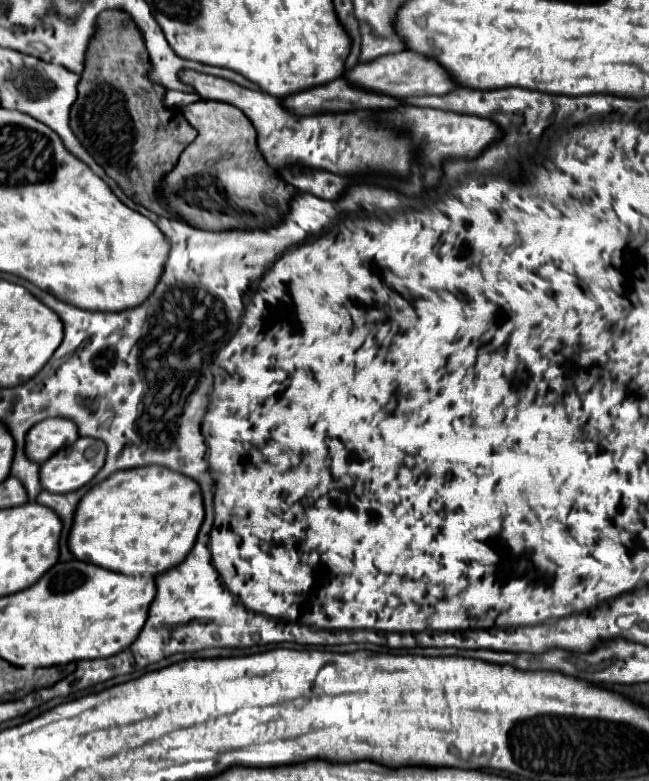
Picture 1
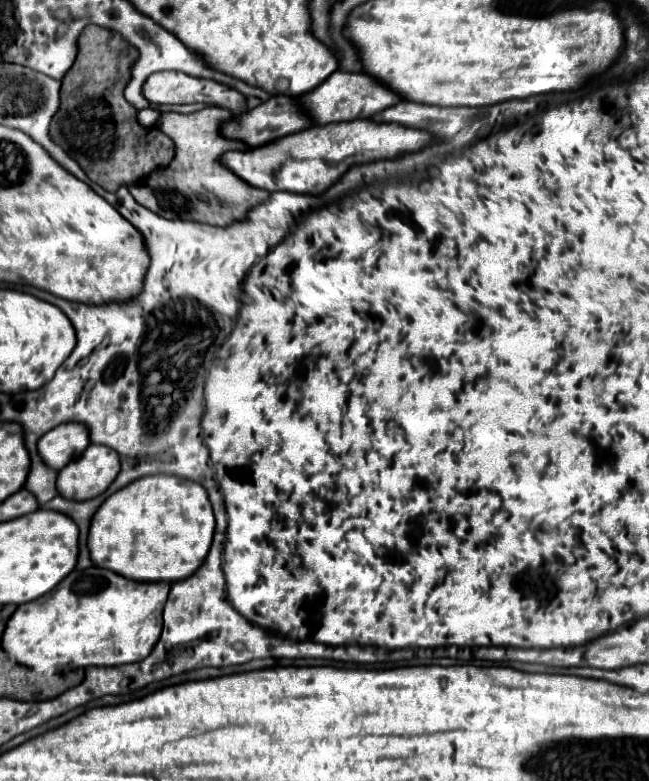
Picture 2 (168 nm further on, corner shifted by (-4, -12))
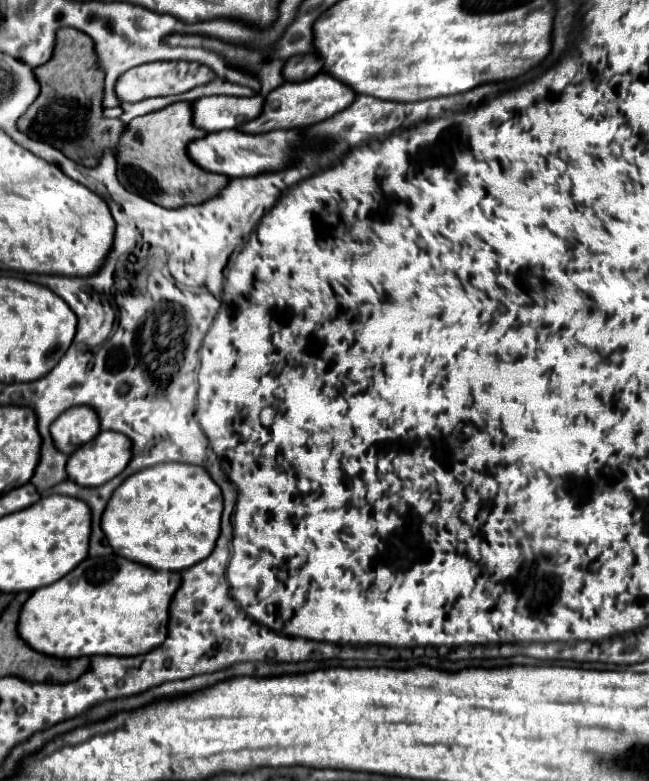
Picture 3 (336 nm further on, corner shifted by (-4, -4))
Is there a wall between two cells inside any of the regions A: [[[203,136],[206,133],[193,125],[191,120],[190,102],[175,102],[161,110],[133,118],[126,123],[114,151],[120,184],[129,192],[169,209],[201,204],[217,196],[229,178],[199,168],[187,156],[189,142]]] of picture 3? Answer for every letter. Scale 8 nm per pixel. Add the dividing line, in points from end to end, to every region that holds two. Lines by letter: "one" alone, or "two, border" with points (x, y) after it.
A: one

